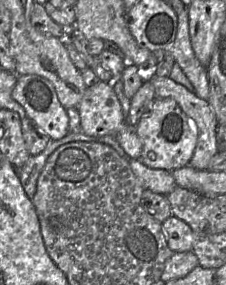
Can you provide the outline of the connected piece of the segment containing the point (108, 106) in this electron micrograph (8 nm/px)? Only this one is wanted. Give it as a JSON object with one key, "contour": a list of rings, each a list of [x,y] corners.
{"contour":[[[99,80],[87,87],[76,107],[84,134],[113,136],[129,158],[139,159],[140,139],[135,127],[129,125],[123,116],[121,104],[108,82]]]}

